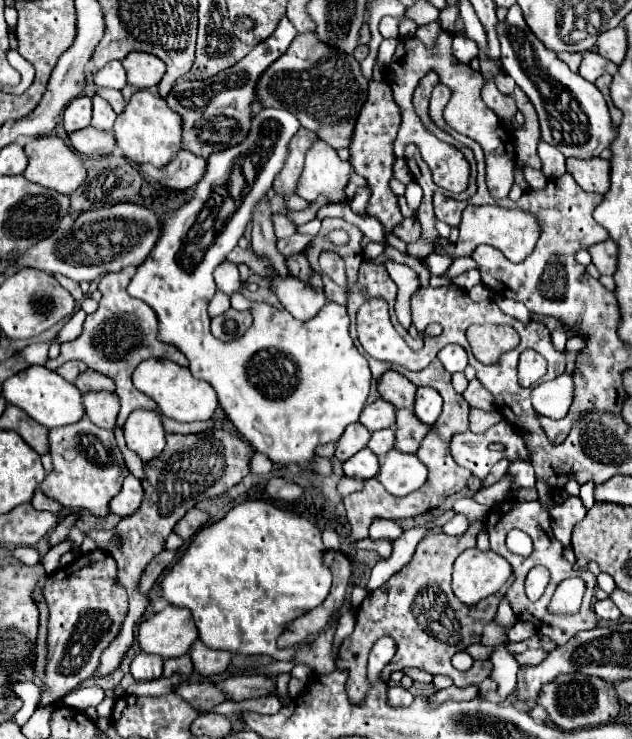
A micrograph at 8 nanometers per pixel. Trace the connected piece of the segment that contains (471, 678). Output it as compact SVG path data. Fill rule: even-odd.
M485 519L473 523L463 535L457 537L445 533L427 535L417 545L411 561L401 571L397 571L385 585L381 585L365 597L365 601L357 609L355 631L343 641L337 657L339 671L349 669L345 689L351 703L361 705L361 701L367 697L371 689L371 681L367 677L367 657L375 641L381 637L391 637L397 643L395 657L391 659L391 663L385 665L385 669L379 675L379 679L385 683L389 681L389 675L393 671L399 671L403 667L419 667L431 675L449 675L457 687L479 685L483 679L491 675L489 661L473 663L473 667L465 673L455 671L451 665L451 647L469 647L471 643L479 643L483 627L493 621L499 607L497 595L489 595L475 605L465 605L451 591L453 561L461 551L475 547L475 537L481 529L485 529Z

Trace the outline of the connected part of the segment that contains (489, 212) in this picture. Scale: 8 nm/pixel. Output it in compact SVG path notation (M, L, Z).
M469 205L463 211L457 243L451 243L449 239L439 237L433 243L433 253L441 253L451 259L459 259L459 257L469 257L477 245L489 244L500 249L511 262L520 263L533 251L537 239L539 239L539 227L537 227L537 221L533 215L529 215L521 209L503 209L497 205L481 205L481 207Z

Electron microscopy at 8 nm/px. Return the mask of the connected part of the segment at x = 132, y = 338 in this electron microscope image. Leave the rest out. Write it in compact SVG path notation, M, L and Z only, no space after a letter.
M137 265L133 267L123 267L117 273L107 273L99 279L99 291L103 293L103 299L99 301L99 309L91 315L87 315L83 323L83 331L75 341L63 343L61 345L61 355L57 359L47 359L45 367L47 369L57 369L67 361L85 361L85 365L93 371L99 371L107 377L111 377L117 385L117 395L121 403L121 411L117 417L117 425L123 425L129 413L135 409L155 409L157 403L153 399L147 399L141 391L133 391L133 381L131 375L135 367L151 357L163 357L171 359L177 365L189 365L187 357L181 355L181 351L175 345L163 343L157 339L157 315L155 311L141 299L135 299L127 293L127 285L131 277L135 275Z

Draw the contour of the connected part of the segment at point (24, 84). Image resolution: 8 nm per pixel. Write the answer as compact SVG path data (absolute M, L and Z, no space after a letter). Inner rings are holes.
M11 49L9 53L11 53L11 67L15 67L15 69L21 73L21 85L15 87L13 95L21 95L21 93L25 93L25 91L29 89L29 85L33 83L35 69L33 69L33 65L31 65L29 61L25 61L25 59L19 55L19 51L13 51L13 49Z

